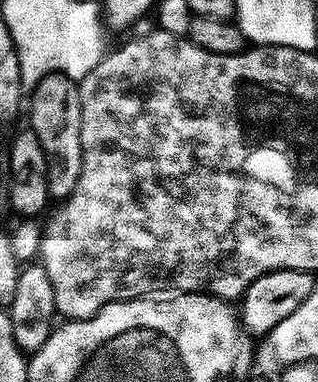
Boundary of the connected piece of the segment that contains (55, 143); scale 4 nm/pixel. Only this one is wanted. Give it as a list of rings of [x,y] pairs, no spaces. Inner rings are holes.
[[[47,72],[35,84],[35,89],[30,89],[29,104],[31,100],[31,124],[29,124],[30,131],[37,134],[37,142],[41,142],[41,150],[47,159],[47,190],[52,197],[65,198],[73,190],[73,186],[77,186],[77,178],[81,172],[81,102],[79,101],[79,86],[76,81],[71,80],[63,72]]]

